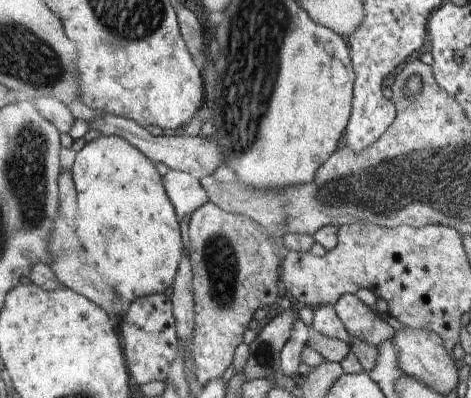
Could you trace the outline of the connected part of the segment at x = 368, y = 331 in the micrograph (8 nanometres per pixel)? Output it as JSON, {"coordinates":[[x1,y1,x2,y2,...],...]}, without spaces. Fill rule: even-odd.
{"coordinates":[[355,294,342,295,334,308,338,318,350,333,351,338,346,339,350,346,354,339,362,339,377,346,382,341,392,341,397,333]]}

